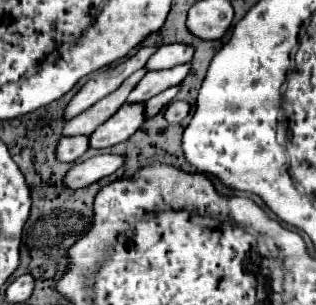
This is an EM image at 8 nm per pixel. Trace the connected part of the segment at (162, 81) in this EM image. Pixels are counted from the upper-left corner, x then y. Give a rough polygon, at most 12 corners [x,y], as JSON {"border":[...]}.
{"border":[[189,65],[151,71],[137,83],[127,103],[145,103],[179,85]]}

